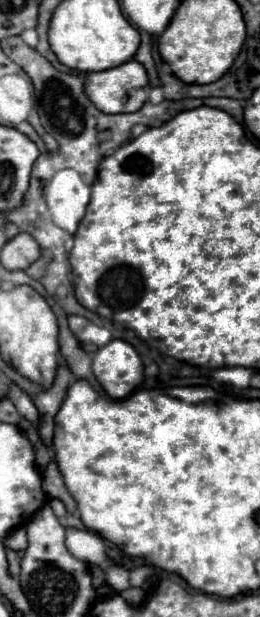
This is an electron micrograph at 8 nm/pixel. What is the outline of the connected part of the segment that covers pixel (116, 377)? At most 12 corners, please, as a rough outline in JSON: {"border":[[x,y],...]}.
{"border":[[111,340],[93,354],[93,374],[121,400],[143,382],[129,342]]}

